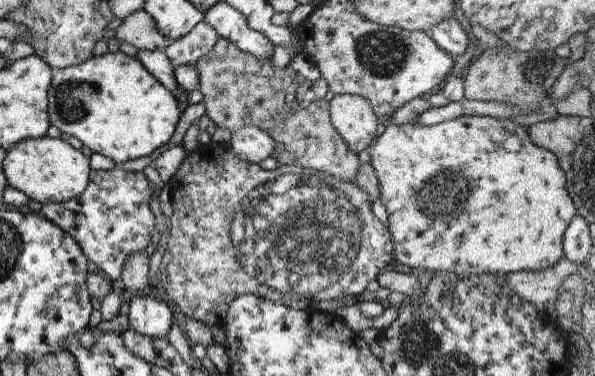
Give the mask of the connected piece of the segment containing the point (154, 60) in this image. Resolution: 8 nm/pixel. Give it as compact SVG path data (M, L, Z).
M138 49L136 51L136 59L148 70L148 73L158 80L174 95L176 103L178 103L178 109L180 109L180 115L194 99L186 95L186 92L182 88L178 88L176 80L174 80L173 65L168 61L163 51Z

